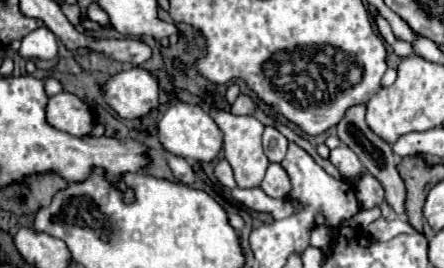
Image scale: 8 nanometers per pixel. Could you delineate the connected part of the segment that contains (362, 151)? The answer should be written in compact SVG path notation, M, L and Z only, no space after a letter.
M355 105L355 107L347 109L345 117L339 121L339 125L335 127L335 131L337 131L337 137L349 149L353 149L357 153L357 157L363 161L365 169L383 185L383 189L385 189L385 201L395 209L395 213L405 215L405 185L403 185L403 179L397 173L393 151L391 151L391 147L381 137L377 137L375 133L371 133L371 129L367 127L367 123L365 123L365 105Z

